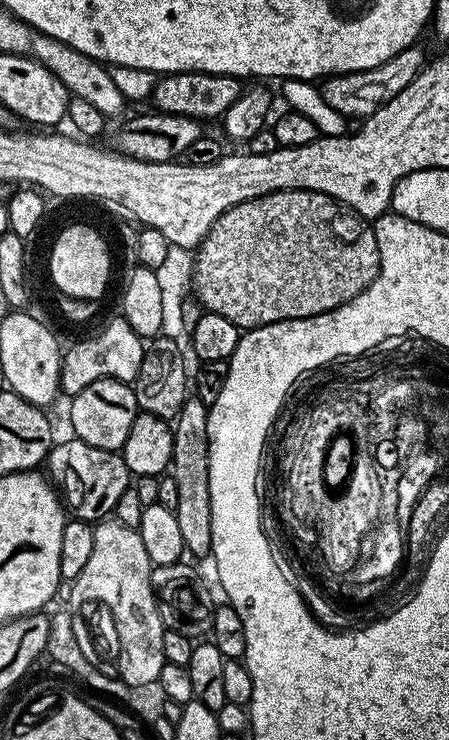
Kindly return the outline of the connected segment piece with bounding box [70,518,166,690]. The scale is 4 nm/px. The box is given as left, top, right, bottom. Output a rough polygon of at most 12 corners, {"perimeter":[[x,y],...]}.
{"perimeter":[[94,527],[94,550],[70,584],[112,604],[124,683],[155,685],[166,662],[139,531]]}

